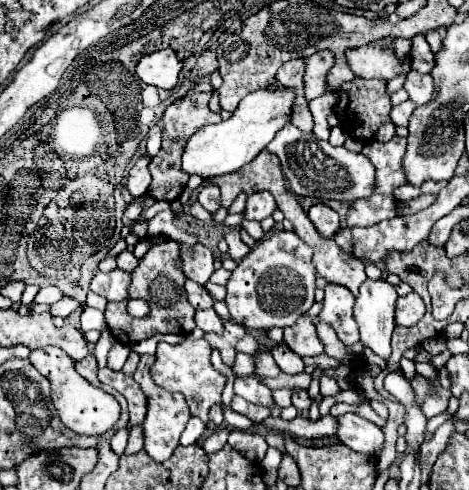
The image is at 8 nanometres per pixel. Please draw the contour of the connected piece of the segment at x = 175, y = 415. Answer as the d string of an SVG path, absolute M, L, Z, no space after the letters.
M142 354L140 356L140 364L134 372L134 380L140 384L146 400L148 400L148 410L146 410L146 418L142 422L142 430L144 430L144 450L146 454L154 460L154 462L164 462L172 456L174 448L178 446L178 438L184 432L188 420L190 420L190 412L186 408L186 400L182 400L182 396L178 394L170 394L162 388L158 388L154 384L154 380L150 380L150 364L154 362L152 354Z

